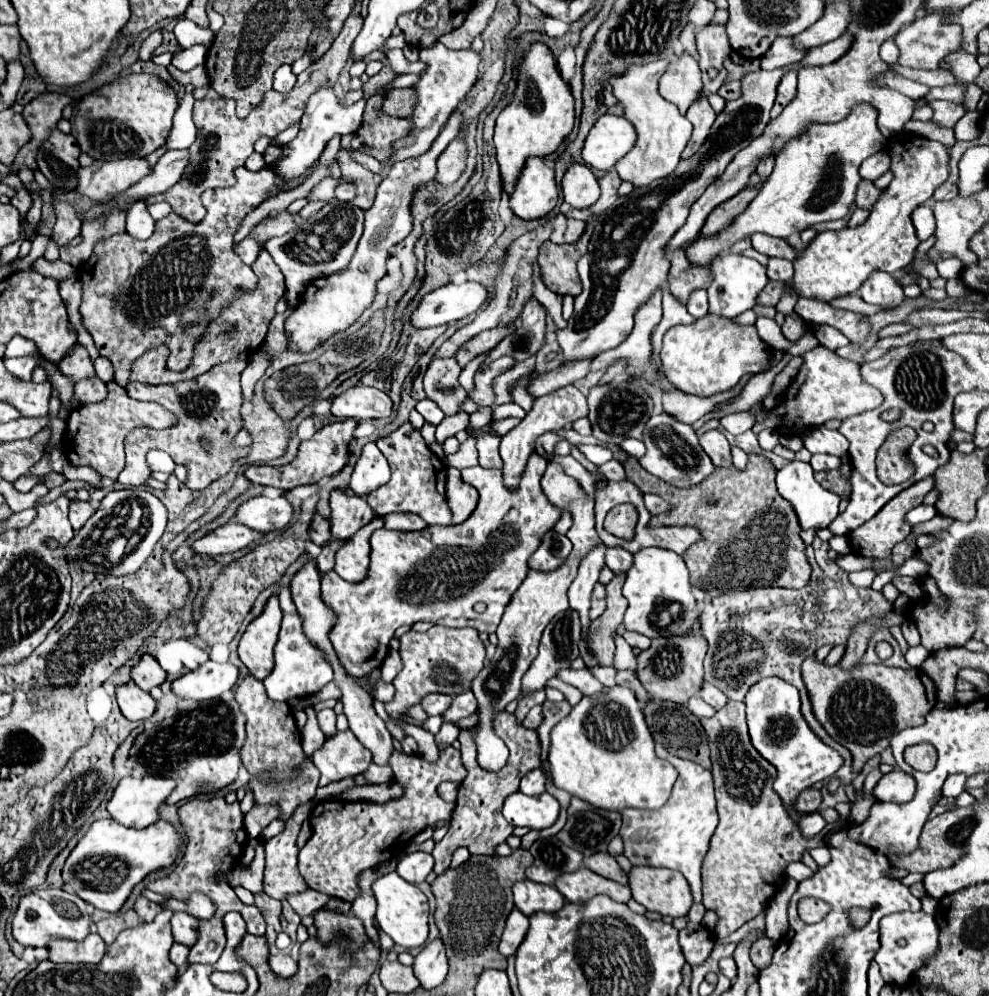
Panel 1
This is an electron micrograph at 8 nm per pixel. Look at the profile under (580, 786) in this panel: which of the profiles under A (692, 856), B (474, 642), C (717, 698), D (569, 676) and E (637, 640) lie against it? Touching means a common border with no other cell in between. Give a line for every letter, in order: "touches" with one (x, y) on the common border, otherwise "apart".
A: touches (668, 797)
B: apart
C: apart
D: touches (594, 694)
E: apart

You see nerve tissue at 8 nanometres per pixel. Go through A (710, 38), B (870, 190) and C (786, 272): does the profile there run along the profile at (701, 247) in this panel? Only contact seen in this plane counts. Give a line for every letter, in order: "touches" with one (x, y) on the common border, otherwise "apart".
A: apart
B: touches (856, 191)
C: apart

